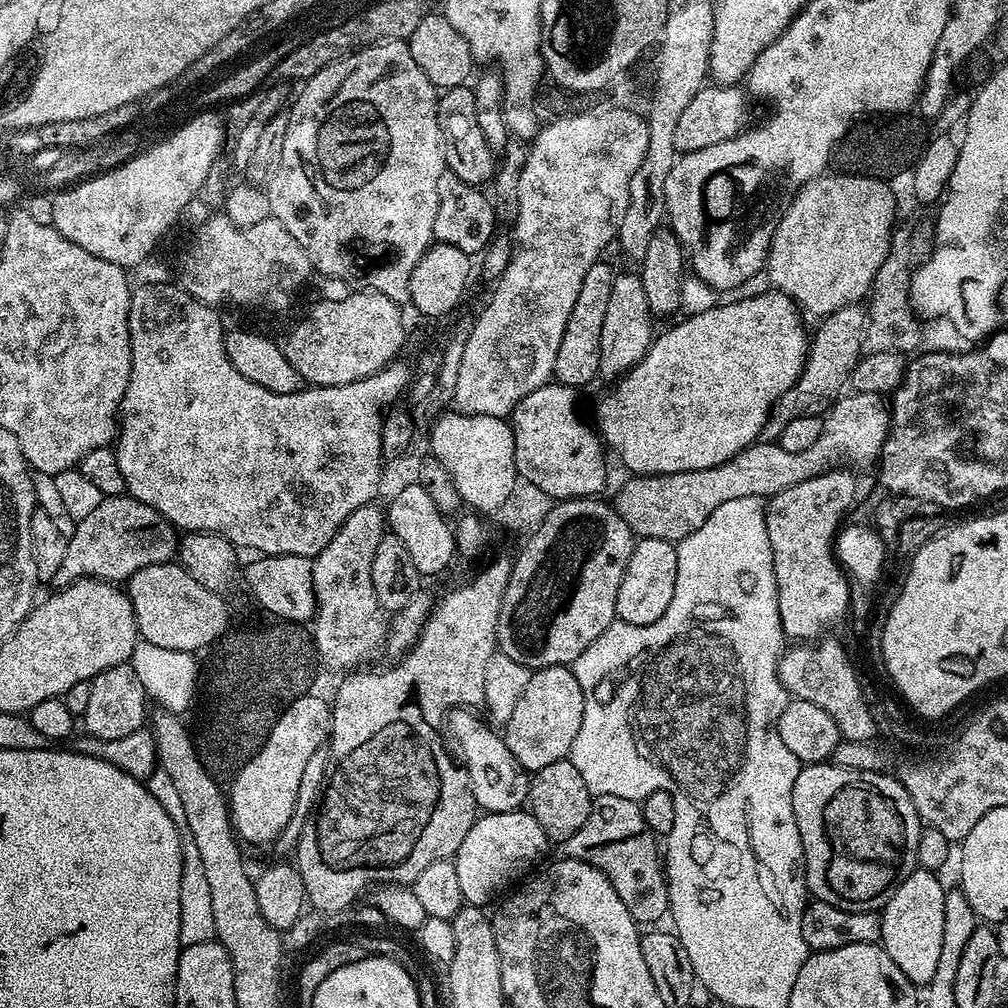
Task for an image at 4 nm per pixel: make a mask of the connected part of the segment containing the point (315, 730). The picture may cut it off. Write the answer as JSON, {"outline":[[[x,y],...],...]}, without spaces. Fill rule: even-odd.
{"outline":[[[315,694],[298,697],[281,712],[266,742],[230,782],[232,826],[241,841],[268,844],[284,831],[294,814],[294,802],[298,798],[298,786],[302,786],[306,758],[329,743],[331,730],[332,709],[329,701]]]}

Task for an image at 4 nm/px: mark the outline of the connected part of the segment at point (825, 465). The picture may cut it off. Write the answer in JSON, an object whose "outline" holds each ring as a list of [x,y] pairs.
{"outline":[[[850,392],[839,397],[825,413],[822,432],[806,452],[788,452],[778,442],[760,440],[749,444],[734,458],[728,459],[725,464],[706,470],[680,471],[678,474],[664,476],[635,475],[629,477],[630,480],[621,488],[617,500],[614,500],[614,507],[630,526],[635,537],[662,538],[664,541],[676,544],[692,534],[694,530],[698,530],[698,527],[706,522],[706,518],[725,502],[744,497],[758,497],[764,500],[808,478],[817,477],[824,471],[833,471],[841,466],[854,468],[854,465],[868,466],[871,463],[873,465],[879,459],[890,431],[891,409],[882,396],[869,392]]]}

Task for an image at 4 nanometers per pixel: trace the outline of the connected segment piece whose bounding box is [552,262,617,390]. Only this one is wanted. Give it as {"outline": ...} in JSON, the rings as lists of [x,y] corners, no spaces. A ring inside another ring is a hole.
{"outline":[[[598,262],[594,266],[590,266],[590,270],[586,270],[586,278],[582,278],[582,286],[578,289],[578,298],[576,301],[574,301],[574,310],[570,310],[570,322],[566,322],[566,334],[562,334],[562,346],[558,346],[558,358],[554,358],[554,370],[552,371],[552,375],[555,383],[565,384],[566,386],[570,386],[571,388],[575,388],[577,390],[583,389],[583,384],[588,384],[592,379],[597,379],[597,377],[600,376],[600,343],[602,342],[602,321],[604,321],[604,317],[606,315],[606,305],[610,302],[610,286],[614,286],[614,282],[617,278],[617,273],[615,271],[612,272],[611,266],[604,263],[605,262]]]}

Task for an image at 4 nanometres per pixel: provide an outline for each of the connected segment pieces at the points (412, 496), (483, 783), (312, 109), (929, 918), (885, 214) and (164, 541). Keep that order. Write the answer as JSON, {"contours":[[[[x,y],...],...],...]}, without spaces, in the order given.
{"contours":[[[[409,482],[386,504],[386,524],[391,535],[396,536],[402,546],[406,546],[406,551],[414,561],[414,566],[418,566],[421,577],[438,575],[451,562],[452,555],[457,555],[456,537],[449,517],[442,515],[438,506],[434,506],[430,494],[426,494],[426,490],[418,483]]],[[[467,707],[458,708],[447,717],[447,720],[449,719],[448,728],[452,731],[453,738],[460,743],[460,752],[464,755],[462,764],[468,770],[468,779],[472,782],[477,809],[484,812],[514,812],[523,809],[530,787],[529,773],[517,762],[514,754],[510,754],[503,735],[483,719],[480,721],[472,712],[475,711]]],[[[392,40],[374,44],[372,47],[364,47],[349,55],[343,56],[341,60],[335,60],[330,66],[318,70],[318,74],[314,74],[309,80],[303,81],[301,88],[304,89],[297,94],[296,101],[292,104],[292,109],[287,109],[286,112],[288,125],[286,126],[286,138],[283,139],[282,162],[279,163],[278,174],[275,175],[274,180],[266,187],[271,219],[282,222],[282,226],[286,226],[286,230],[290,230],[290,234],[296,239],[298,246],[302,246],[302,250],[306,250],[308,260],[311,262],[313,269],[315,269],[317,273],[321,272],[321,277],[338,280],[345,285],[352,284],[348,286],[355,286],[360,290],[381,292],[382,294],[386,294],[386,298],[390,298],[396,304],[401,306],[407,305],[410,301],[410,274],[414,274],[414,266],[418,266],[422,253],[424,253],[427,248],[432,247],[434,243],[432,235],[434,234],[434,218],[438,218],[438,178],[442,178],[442,174],[446,170],[444,162],[444,141],[441,140],[440,131],[438,130],[438,110],[436,109],[438,90],[430,82],[430,78],[426,78],[426,74],[422,74],[418,62],[414,62],[414,58],[410,54],[407,43],[402,40]]],[[[917,867],[894,890],[880,912],[882,934],[879,943],[894,958],[894,966],[906,974],[911,984],[927,986],[937,969],[938,957],[942,953],[942,932],[945,925],[945,892],[938,884],[935,872]]],[[[825,174],[817,180],[810,181],[792,197],[788,207],[784,210],[784,216],[780,220],[780,224],[776,228],[772,245],[768,251],[768,263],[766,265],[766,276],[768,272],[769,278],[772,279],[771,287],[777,292],[785,292],[791,300],[796,301],[797,305],[805,313],[813,312],[816,318],[830,316],[840,308],[845,308],[847,304],[860,304],[869,295],[875,274],[878,272],[878,268],[882,266],[887,251],[890,250],[894,225],[896,224],[894,223],[896,220],[896,196],[884,185],[887,183],[883,179],[874,176],[857,176],[855,174],[835,175]]],[[[127,494],[105,496],[86,518],[75,521],[72,537],[60,553],[58,574],[50,581],[53,589],[65,588],[75,580],[91,578],[124,582],[146,566],[169,563],[177,555],[178,532],[158,510]]]]}

